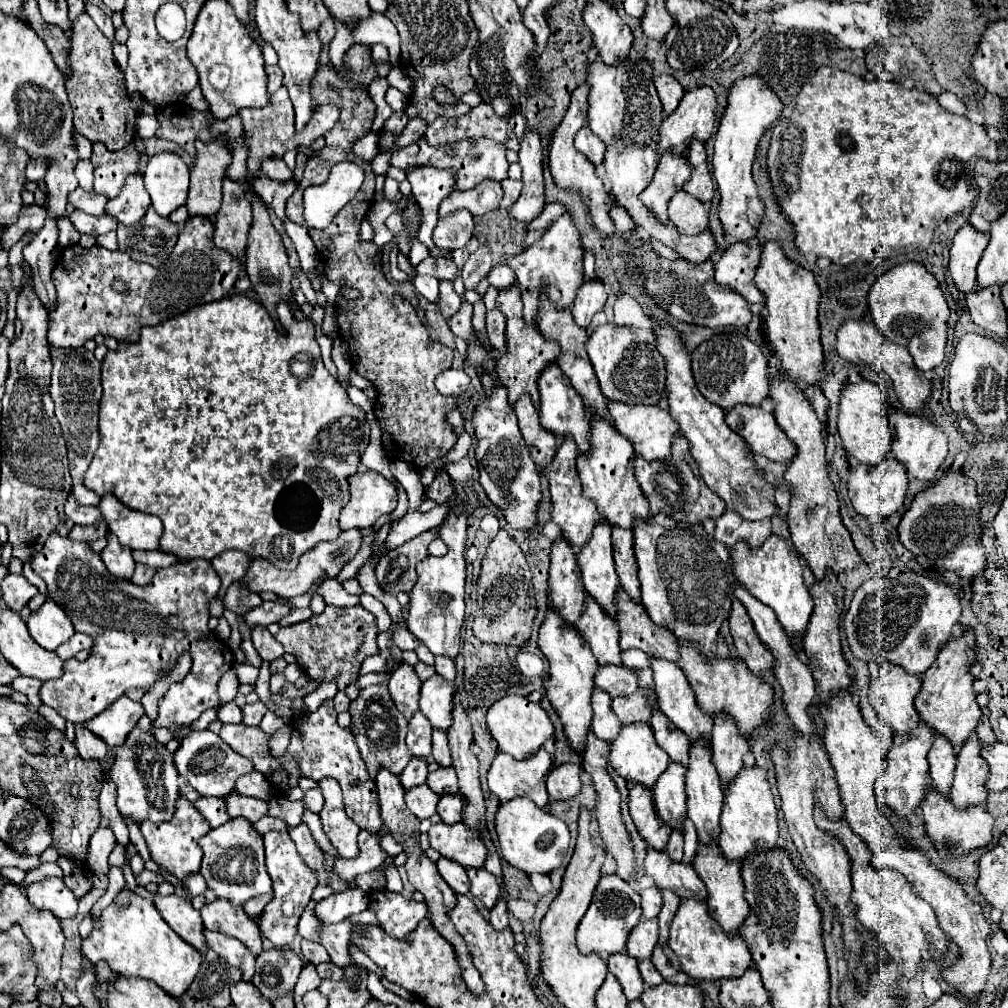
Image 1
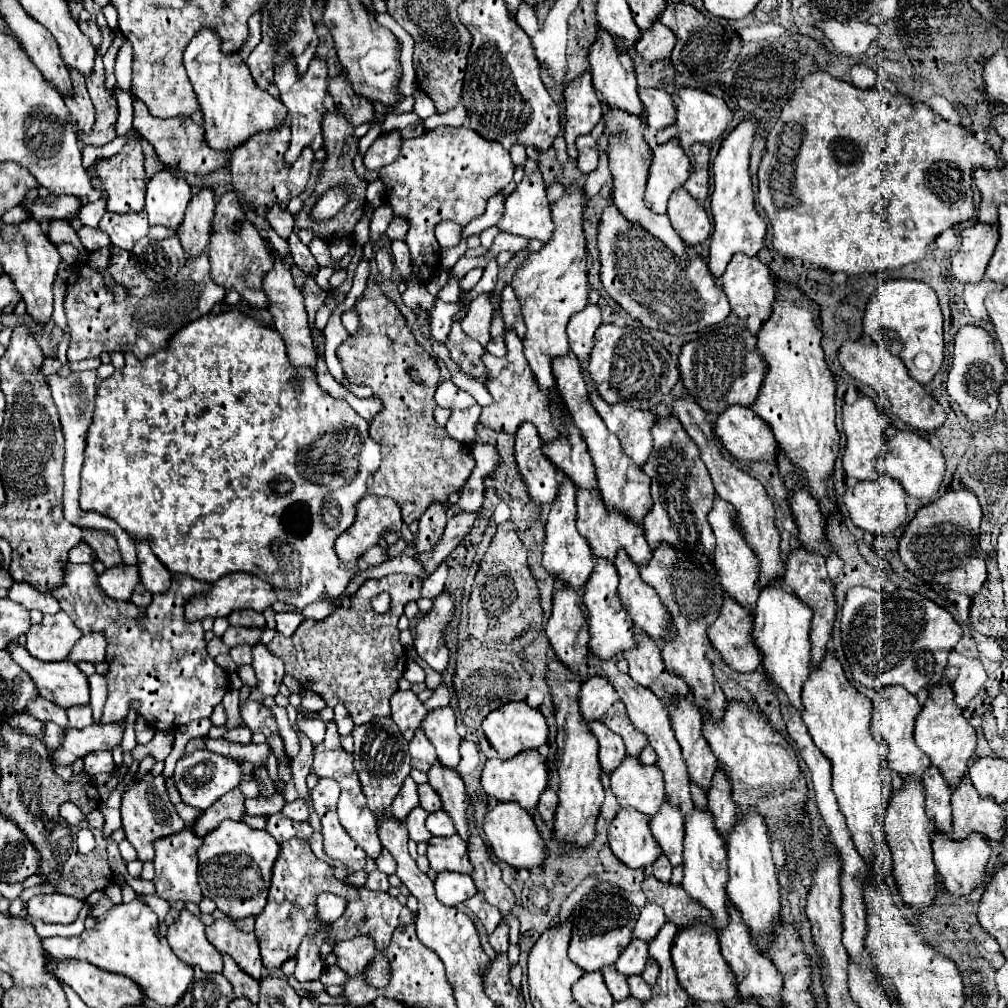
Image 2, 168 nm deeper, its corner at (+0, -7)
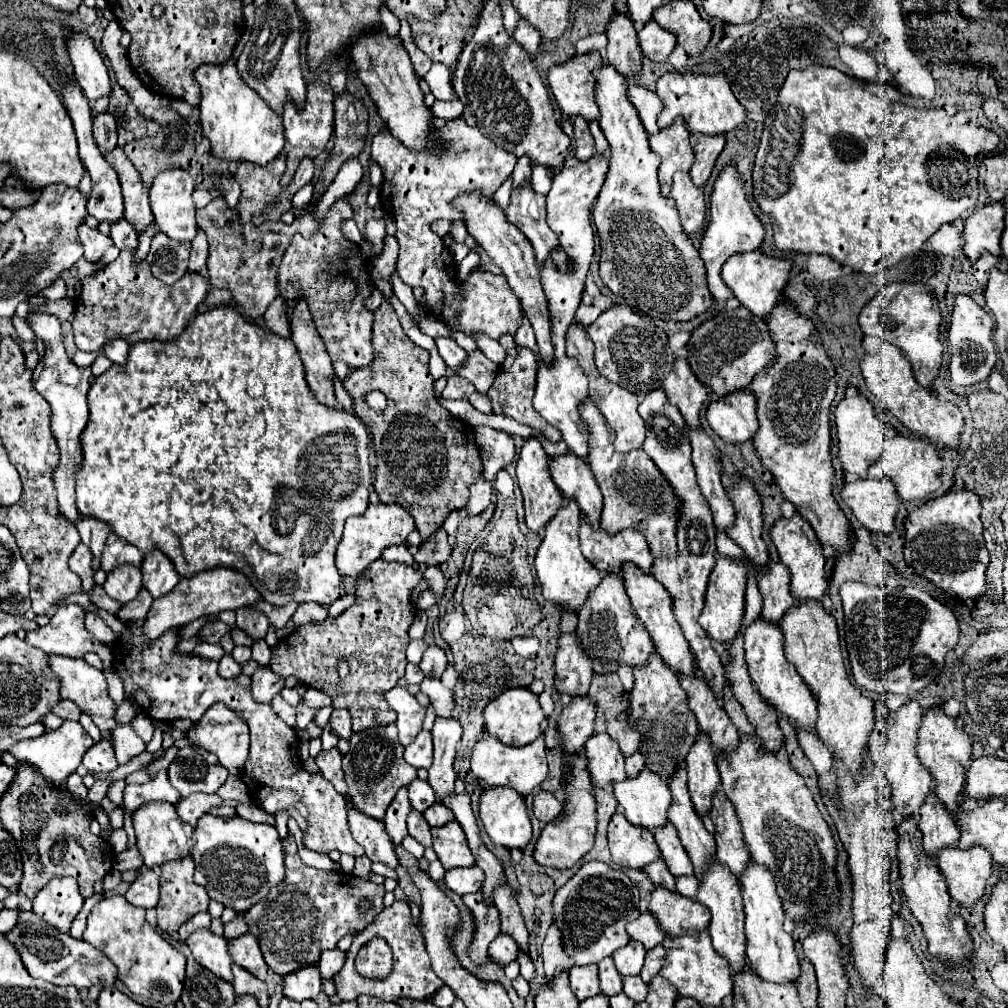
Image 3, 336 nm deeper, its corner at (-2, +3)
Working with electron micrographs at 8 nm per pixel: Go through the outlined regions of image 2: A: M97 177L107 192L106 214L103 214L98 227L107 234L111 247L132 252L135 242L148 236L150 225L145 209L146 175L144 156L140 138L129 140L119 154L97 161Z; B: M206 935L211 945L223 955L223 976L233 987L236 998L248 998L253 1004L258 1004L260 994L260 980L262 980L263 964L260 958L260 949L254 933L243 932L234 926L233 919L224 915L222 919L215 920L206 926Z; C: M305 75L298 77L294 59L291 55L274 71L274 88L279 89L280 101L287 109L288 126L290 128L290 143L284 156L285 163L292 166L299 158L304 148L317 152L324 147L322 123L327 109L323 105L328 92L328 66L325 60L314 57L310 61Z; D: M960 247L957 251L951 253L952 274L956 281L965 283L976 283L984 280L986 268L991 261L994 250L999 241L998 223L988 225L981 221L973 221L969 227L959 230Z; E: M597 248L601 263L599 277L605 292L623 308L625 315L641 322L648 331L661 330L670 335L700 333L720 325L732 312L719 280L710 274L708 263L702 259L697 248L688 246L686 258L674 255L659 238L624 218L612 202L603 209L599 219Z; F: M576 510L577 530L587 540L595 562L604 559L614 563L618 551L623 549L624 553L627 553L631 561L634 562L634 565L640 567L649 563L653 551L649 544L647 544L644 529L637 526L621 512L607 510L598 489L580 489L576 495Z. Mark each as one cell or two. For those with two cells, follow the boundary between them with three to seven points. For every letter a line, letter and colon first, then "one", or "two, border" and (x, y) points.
A: two, border (106, 211), (114, 213), (143, 211)
B: two, border (223, 955), (228, 955), (246, 973), (259, 981)
C: one
D: one
E: one
F: one

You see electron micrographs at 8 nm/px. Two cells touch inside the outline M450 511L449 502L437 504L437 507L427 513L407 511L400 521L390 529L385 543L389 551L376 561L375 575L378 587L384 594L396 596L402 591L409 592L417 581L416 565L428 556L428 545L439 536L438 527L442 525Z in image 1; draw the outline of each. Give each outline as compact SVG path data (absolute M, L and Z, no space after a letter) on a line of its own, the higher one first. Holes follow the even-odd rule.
M449 502L437 504L437 507L427 513L421 511L407 511L400 521L395 523L390 529L385 543L387 547L393 549L403 545L425 531L436 529L442 525L450 511Z
M438 528L425 531L422 535L406 541L403 545L390 549L382 559L376 561L376 580L378 587L384 594L396 596L397 593L402 591L411 591L417 581L416 565L428 556L428 545L437 536L439 536Z

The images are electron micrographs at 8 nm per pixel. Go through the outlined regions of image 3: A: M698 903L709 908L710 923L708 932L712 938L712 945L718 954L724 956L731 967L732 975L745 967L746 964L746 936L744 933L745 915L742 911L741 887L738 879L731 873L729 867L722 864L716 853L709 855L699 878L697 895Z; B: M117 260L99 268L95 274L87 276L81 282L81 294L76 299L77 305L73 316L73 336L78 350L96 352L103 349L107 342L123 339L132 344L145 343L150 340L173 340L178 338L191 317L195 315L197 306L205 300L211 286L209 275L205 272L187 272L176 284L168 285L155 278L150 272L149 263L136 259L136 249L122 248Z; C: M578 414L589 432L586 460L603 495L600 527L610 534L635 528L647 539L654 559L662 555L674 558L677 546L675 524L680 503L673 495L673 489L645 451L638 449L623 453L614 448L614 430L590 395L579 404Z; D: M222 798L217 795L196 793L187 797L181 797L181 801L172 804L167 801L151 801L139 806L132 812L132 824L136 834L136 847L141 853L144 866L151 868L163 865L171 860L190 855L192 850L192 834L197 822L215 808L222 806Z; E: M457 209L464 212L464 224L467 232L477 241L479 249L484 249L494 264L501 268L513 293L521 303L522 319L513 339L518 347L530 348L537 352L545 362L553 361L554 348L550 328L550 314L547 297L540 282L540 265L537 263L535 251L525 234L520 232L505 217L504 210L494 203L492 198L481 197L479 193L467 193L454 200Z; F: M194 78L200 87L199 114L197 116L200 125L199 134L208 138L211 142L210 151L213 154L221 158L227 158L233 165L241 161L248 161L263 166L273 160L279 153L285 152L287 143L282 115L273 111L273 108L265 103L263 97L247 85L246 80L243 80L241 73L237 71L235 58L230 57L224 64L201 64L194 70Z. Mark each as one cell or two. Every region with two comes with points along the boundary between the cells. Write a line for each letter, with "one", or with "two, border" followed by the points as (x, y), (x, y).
A: one
B: one
C: one
D: two, border (174, 804), (173, 807), (176, 813), (186, 823), (194, 826)
E: two, border (524, 314), (533, 330), (537, 351)
F: one

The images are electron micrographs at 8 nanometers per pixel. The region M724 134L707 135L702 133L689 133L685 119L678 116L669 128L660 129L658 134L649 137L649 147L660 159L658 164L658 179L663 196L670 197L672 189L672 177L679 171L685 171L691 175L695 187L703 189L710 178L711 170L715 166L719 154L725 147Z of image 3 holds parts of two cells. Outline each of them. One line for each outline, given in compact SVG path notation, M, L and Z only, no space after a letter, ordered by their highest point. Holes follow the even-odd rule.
M678 116L669 128L660 129L658 134L651 135L648 142L660 159L658 179L661 192L663 196L670 197L673 175L679 171L690 172L695 161L685 119Z
M690 133L690 146L693 149L695 161L688 173L695 187L703 189L707 183L719 154L724 150L725 141L724 134Z

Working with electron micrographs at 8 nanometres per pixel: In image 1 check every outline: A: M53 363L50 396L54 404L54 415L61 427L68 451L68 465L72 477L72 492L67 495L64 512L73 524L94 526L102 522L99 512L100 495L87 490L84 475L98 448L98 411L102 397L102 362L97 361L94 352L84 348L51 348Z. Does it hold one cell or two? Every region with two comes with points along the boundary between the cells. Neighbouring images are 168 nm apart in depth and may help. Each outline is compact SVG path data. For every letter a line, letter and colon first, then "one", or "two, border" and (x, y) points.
A: two, border (71, 493), (81, 505), (97, 506)

